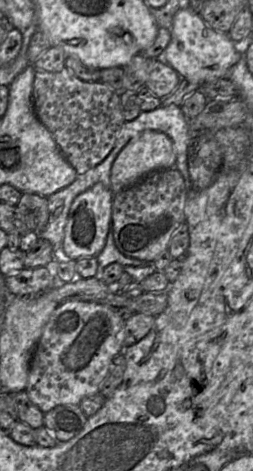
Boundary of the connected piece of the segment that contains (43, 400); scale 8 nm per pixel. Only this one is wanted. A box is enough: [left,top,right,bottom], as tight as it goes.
[26,300,125,413]

